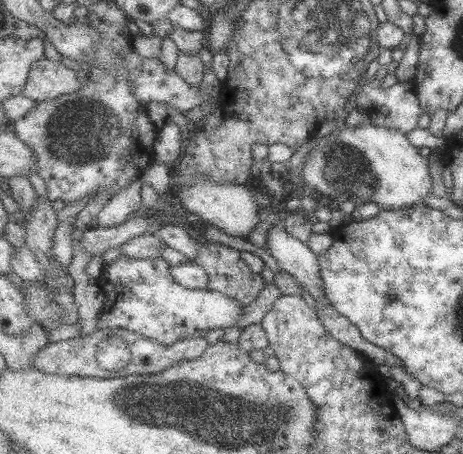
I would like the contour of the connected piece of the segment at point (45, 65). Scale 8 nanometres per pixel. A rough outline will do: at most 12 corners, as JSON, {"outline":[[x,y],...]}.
{"outline":[[43,59],[23,95],[45,102],[77,92],[77,71]]}

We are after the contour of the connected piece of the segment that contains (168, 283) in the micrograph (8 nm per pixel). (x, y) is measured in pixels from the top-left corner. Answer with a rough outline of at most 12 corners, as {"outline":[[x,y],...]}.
{"outline":[[160,257],[103,267],[96,330],[169,346],[237,327],[239,301]]}

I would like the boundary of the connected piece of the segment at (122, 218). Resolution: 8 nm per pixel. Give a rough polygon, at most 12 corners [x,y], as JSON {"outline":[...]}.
{"outline":[[142,177],[115,193],[94,225],[125,224],[143,211]]}

